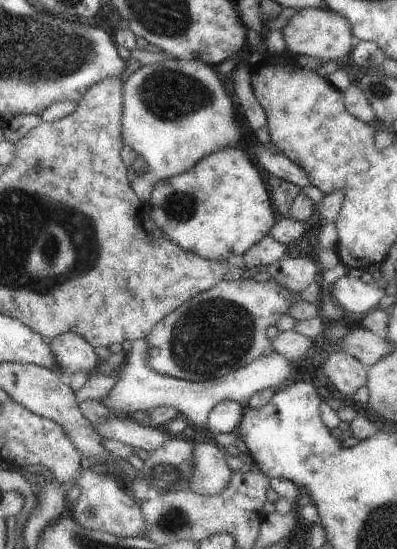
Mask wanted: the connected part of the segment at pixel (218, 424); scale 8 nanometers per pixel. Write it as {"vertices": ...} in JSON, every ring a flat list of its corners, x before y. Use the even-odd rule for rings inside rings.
{"vertices":[[222,400,209,412,206,426,212,434,235,434,245,411,243,403]]}

